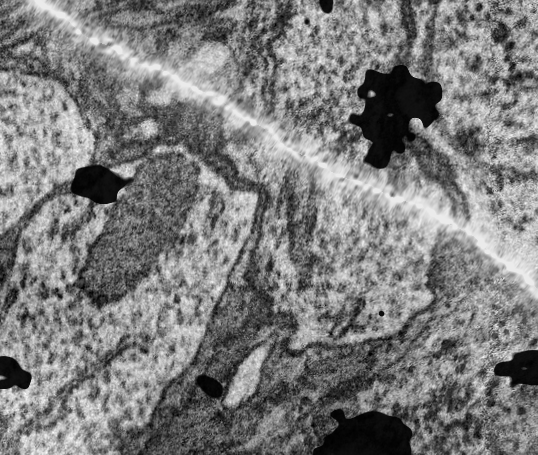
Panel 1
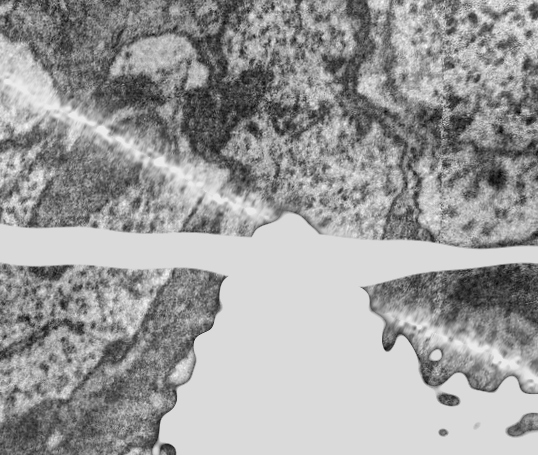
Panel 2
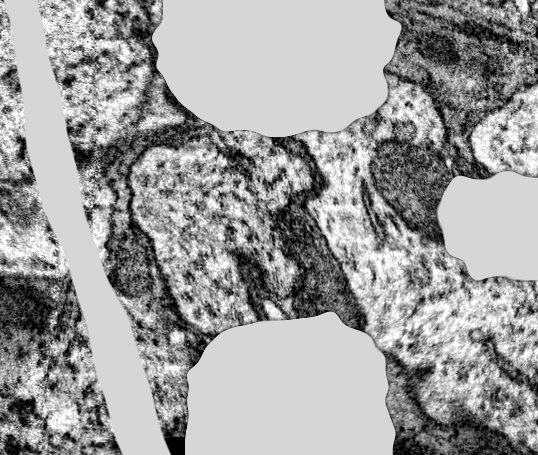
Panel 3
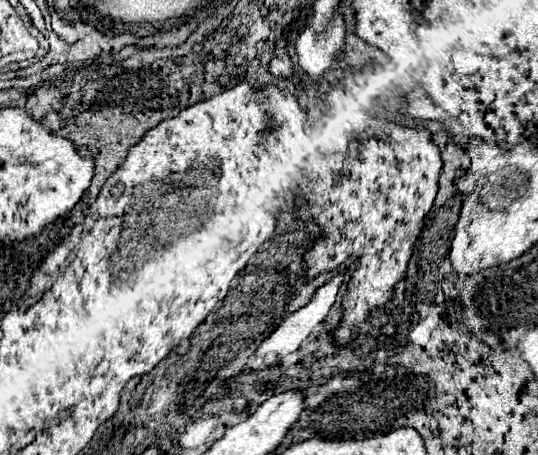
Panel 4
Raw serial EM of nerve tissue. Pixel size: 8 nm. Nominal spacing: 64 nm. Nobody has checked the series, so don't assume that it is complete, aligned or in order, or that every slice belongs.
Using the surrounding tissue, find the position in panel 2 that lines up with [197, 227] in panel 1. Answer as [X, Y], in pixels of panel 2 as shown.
[144, 188]

